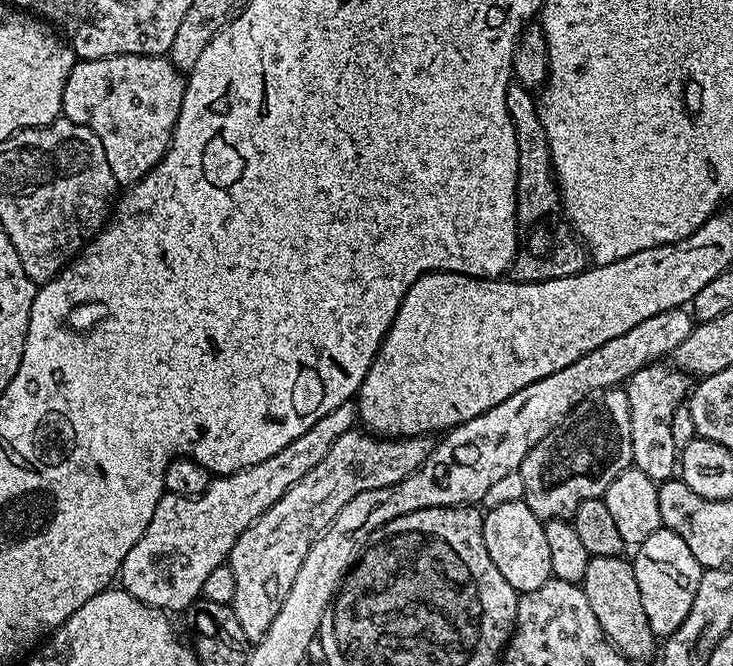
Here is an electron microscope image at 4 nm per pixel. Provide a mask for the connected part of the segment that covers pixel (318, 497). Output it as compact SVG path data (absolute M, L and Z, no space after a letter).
M367 430L342 434L306 478L294 482L270 510L240 535L226 564L232 568L237 586L230 612L236 615L235 623L245 641L261 640L270 630L270 624L278 618L278 610L282 610L282 602L286 602L286 594L290 594L290 586L294 586L294 578L298 578L302 561L310 554L310 546L334 522L342 506L366 490L394 486L394 482L402 482L402 478L414 474L432 452L434 444L430 441L428 436L385 438Z

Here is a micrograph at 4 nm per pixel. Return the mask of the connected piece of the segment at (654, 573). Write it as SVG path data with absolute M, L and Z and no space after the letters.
M663 526L654 534L650 534L646 542L638 545L635 552L636 556L631 557L632 569L634 578L638 578L638 591L642 594L642 606L646 606L646 619L650 621L650 630L654 630L656 637L666 638L674 634L674 630L678 630L682 622L686 622L686 614L690 614L690 606L694 606L694 594L698 594L698 582L702 571L700 563L698 558L694 558L694 554L690 554L690 546L686 546L682 538L678 538L678 534L674 534Z

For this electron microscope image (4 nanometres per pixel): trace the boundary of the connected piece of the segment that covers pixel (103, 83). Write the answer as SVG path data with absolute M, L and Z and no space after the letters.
M107 56L97 60L77 59L64 83L62 106L63 119L94 130L102 150L106 150L106 162L114 174L117 185L131 186L148 173L166 154L172 131L182 110L182 98L186 83L185 73L172 65L164 56Z

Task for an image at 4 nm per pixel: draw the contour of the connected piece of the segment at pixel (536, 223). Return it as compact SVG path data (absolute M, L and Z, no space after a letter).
M513 82L508 86L506 106L516 131L518 146L516 226L522 233L522 247L516 253L516 260L510 269L511 275L526 284L576 276L589 267L590 257L562 211L550 142L546 138L546 126L542 126L537 97L519 82Z

